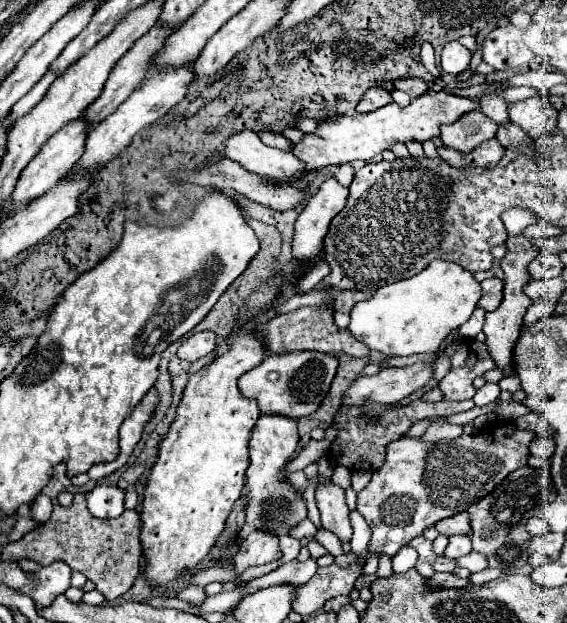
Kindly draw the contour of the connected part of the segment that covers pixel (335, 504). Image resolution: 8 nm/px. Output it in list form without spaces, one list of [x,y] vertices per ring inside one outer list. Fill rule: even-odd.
[[[327,481],[315,489],[315,499],[321,511],[323,527],[335,533],[341,539],[341,543],[349,541],[353,531],[349,523],[349,509],[345,503],[345,491],[339,485]]]

